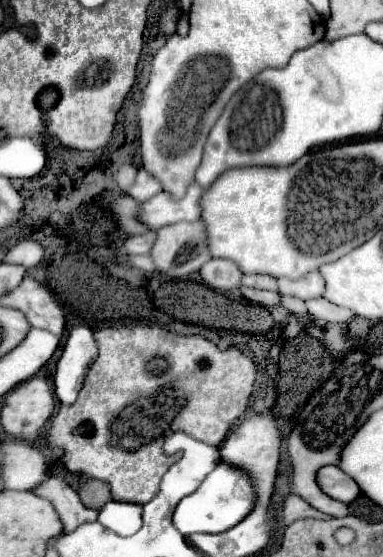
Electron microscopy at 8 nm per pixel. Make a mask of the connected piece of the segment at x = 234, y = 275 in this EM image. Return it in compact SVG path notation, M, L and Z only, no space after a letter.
M214 258L210 262L206 262L200 268L200 276L204 278L204 282L218 290L218 292L228 292L232 288L238 288L242 282L244 272L238 268L238 264L234 264L232 260L224 260L224 258Z

